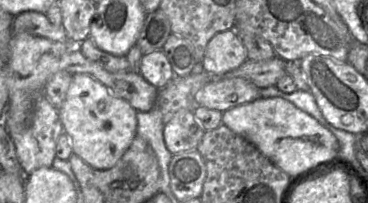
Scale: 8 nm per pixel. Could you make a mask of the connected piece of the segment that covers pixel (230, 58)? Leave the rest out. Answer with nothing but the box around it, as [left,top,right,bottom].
[203,30,248,77]

